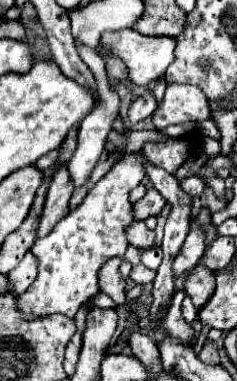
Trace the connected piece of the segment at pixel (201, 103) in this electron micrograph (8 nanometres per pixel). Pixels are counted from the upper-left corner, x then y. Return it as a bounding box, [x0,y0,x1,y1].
[152,85,210,129]

